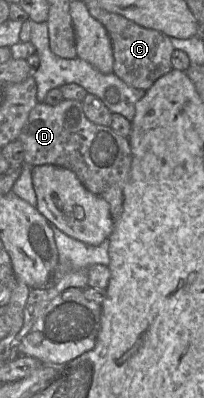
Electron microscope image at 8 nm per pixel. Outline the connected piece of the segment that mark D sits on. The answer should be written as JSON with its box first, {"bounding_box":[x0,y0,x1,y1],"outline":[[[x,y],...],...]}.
{"bounding_box":[17,99,130,221],"outline":[[[64,99],[55,106],[38,102],[30,111],[17,140],[23,146],[24,165],[52,164],[70,169],[87,190],[109,203],[114,221],[119,218],[123,210],[124,188],[130,178],[130,144],[110,126],[91,122],[85,116],[82,102]]]}

